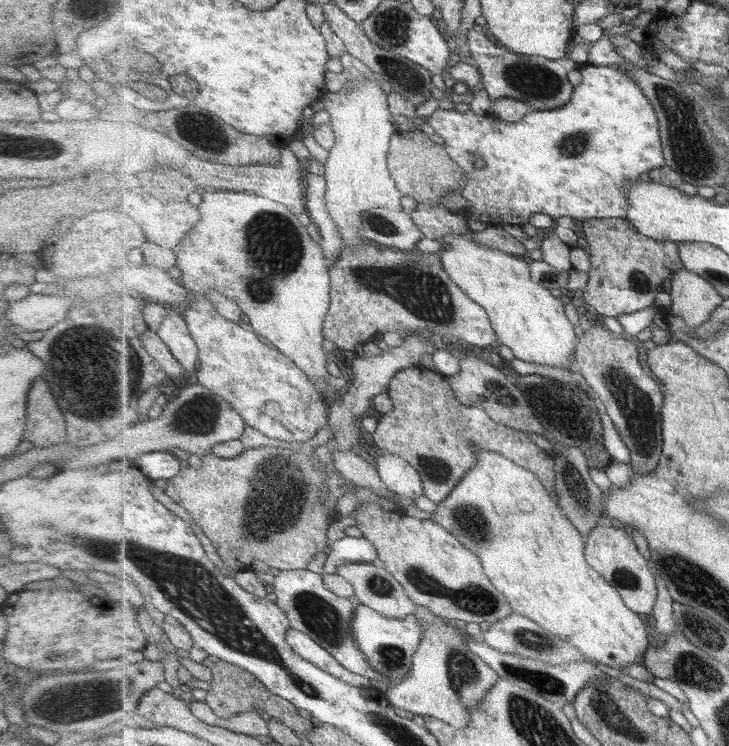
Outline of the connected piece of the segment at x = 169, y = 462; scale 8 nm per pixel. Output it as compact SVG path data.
M168 452L143 453L141 457L131 463L152 480L163 478L168 481L177 476L183 468L179 464L179 459Z

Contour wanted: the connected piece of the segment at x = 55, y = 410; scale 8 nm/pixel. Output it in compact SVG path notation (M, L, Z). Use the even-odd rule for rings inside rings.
M42 376L34 380L25 398L25 428L21 439L30 441L35 449L63 444L66 440L65 421Z

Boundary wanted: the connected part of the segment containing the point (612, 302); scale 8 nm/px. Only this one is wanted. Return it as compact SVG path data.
M599 218L586 219L587 252L591 254L592 267L588 272L588 282L583 288L585 306L596 317L619 317L623 314L634 314L655 305L657 294L663 288L665 278L673 278L677 271L686 268L681 258L678 243L673 241L658 241L641 234L633 223L625 218Z

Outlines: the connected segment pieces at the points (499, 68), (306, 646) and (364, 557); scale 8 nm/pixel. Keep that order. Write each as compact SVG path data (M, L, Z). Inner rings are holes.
M475 25L468 30L467 43L470 56L483 76L482 84L491 104L502 98L515 98L529 104L533 110L555 110L562 108L573 96L575 86L569 80L569 74L577 68L570 58L551 60L539 55L527 55L513 52L501 46L495 39L483 34Z
M289 628L286 635L287 643L291 643L291 647L293 647L301 657L311 663L315 663L315 665L321 667L323 671L327 671L327 673L335 675L335 677L343 679L343 681L351 683L353 686L368 688L369 684L371 684L370 678L355 674L353 671L347 669L326 647L315 642L315 639L311 638L311 635L293 628Z
M344 535L342 539L329 543L323 570L327 574L337 574L337 568L343 564L378 563L379 552L377 546L367 537L353 537Z

